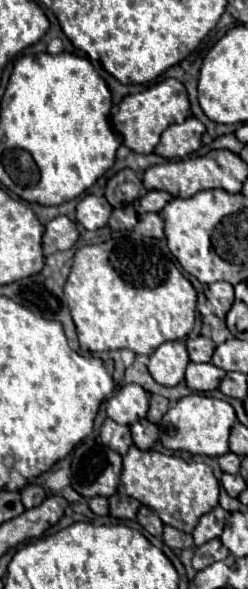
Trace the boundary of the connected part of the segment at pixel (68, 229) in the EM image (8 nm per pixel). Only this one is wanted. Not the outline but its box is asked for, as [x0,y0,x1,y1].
[42,215,78,251]

